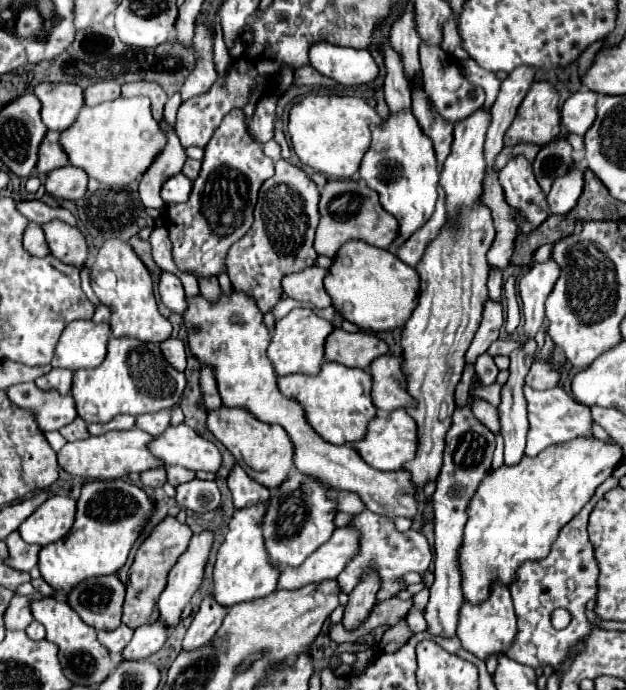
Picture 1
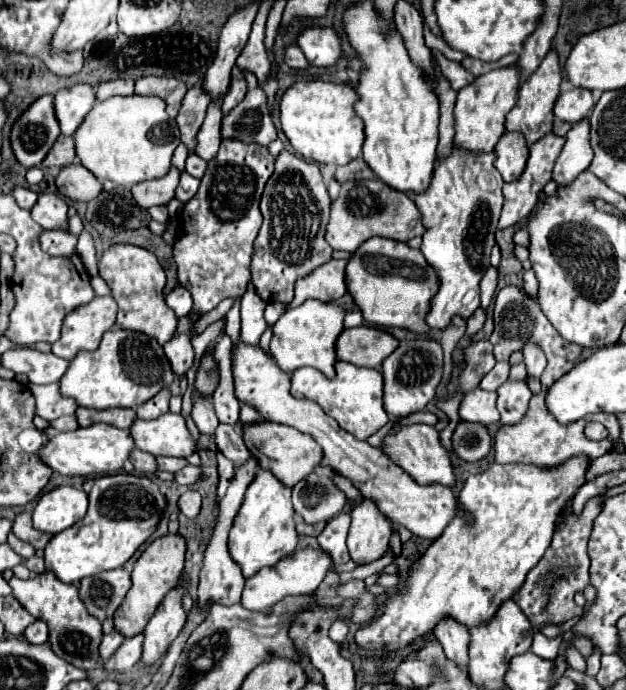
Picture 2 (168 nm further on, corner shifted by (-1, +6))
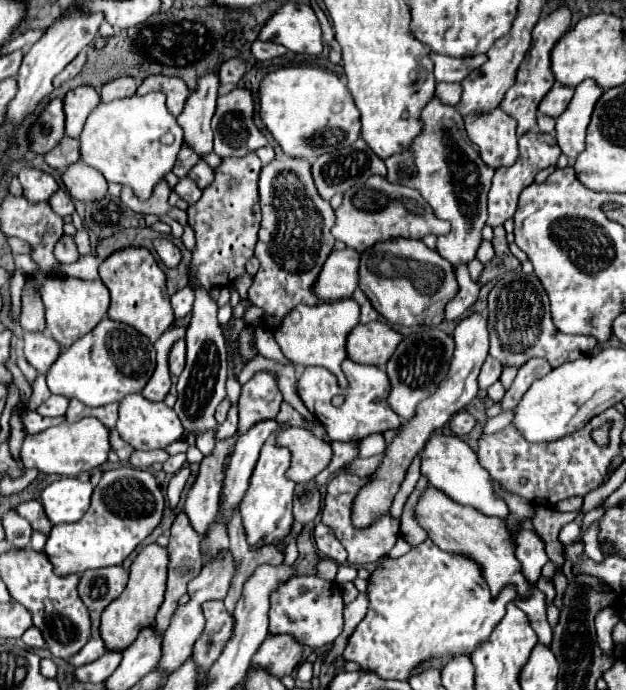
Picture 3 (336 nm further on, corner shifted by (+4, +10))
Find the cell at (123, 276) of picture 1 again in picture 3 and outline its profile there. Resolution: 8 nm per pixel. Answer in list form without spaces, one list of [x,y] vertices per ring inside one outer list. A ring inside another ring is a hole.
[[[125,248],[111,254],[101,262],[99,278],[111,292],[111,306],[107,312],[111,320],[131,324],[153,342],[175,322],[175,314],[171,310],[169,294],[165,288],[165,272],[159,268],[157,260],[147,248]]]

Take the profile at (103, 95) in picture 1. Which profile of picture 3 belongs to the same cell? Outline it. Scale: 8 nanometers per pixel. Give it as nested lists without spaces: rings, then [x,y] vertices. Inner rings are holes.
[[[117,78],[117,80],[111,80],[103,86],[101,90],[101,100],[103,102],[111,102],[111,100],[117,100],[117,98],[129,98],[133,96],[137,90],[137,80],[133,78]]]

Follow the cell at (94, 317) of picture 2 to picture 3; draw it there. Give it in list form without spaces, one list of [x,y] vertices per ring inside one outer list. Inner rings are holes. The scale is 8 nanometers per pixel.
[[[47,276],[41,284],[41,300],[45,306],[47,330],[63,348],[85,336],[85,332],[91,332],[109,310],[109,290],[99,278],[81,280],[73,276]]]

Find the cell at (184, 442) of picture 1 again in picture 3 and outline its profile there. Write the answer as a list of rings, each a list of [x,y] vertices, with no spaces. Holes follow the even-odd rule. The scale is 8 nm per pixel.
[[[127,394],[119,402],[119,420],[117,420],[117,432],[119,436],[131,444],[135,450],[153,450],[153,448],[165,448],[167,444],[179,440],[183,436],[181,422],[177,420],[177,414],[173,408],[169,408],[163,402],[151,402],[143,394]]]

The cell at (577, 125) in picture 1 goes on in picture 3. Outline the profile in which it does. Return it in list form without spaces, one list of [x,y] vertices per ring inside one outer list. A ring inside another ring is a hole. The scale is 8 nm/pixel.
[[[555,84],[555,86],[545,94],[545,98],[541,100],[539,112],[541,112],[541,114],[547,114],[547,116],[551,116],[551,118],[557,118],[557,116],[561,116],[561,114],[565,112],[565,108],[567,108],[569,102],[571,102],[571,98],[573,98],[573,88]]]

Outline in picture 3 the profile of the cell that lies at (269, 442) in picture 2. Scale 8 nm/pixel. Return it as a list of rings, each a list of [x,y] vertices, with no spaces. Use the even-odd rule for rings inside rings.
[[[287,428],[279,436],[281,446],[287,446],[293,454],[289,478],[293,482],[309,482],[323,472],[333,456],[331,444],[313,436],[305,428]]]

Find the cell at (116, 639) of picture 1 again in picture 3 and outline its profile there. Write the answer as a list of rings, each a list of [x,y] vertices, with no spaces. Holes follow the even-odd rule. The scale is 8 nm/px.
[[[99,638],[99,640],[89,640],[89,644],[85,644],[85,646],[83,646],[75,656],[71,656],[67,662],[77,668],[77,666],[83,666],[83,664],[89,664],[89,662],[101,658],[103,654],[105,654],[103,640],[101,640],[101,638]]]

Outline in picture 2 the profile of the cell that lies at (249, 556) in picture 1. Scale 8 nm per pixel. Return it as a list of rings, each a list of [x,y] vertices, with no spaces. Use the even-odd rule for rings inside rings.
[[[260,470],[252,480],[238,516],[234,518],[230,538],[228,538],[228,552],[232,560],[240,566],[242,576],[250,578],[260,572],[264,566],[278,564],[284,556],[294,552],[298,542],[298,534],[294,530],[294,508],[290,500],[290,488],[286,488],[278,478],[270,472]]]

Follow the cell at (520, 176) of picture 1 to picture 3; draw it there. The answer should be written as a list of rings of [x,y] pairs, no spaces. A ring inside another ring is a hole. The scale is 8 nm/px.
[[[501,108],[465,116],[465,130],[473,144],[479,146],[481,160],[491,168],[515,164],[519,156],[515,120]]]

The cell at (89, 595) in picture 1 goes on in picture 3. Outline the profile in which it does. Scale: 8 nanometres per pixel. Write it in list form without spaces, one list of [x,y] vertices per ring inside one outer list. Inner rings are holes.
[[[123,566],[87,570],[79,582],[79,596],[91,614],[91,636],[99,636],[99,616],[127,586],[129,572]]]

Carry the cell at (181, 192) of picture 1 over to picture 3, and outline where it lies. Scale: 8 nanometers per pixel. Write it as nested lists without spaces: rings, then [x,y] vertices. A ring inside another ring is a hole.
[[[183,178],[179,180],[179,184],[175,186],[175,192],[187,202],[187,204],[195,204],[201,198],[201,188],[197,188],[197,184],[193,184],[191,178]]]

